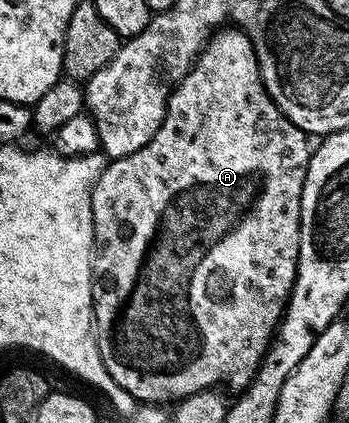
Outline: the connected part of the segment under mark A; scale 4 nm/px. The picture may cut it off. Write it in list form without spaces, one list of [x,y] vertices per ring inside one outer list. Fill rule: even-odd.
[[[222,26],[206,40],[205,47],[197,55],[197,59],[194,60],[189,73],[182,78],[181,83],[169,95],[169,101],[165,107],[165,117],[159,126],[159,130],[155,130],[155,138],[151,138],[151,142],[147,142],[147,146],[135,150],[135,154],[118,156],[106,163],[104,170],[101,171],[99,178],[95,182],[93,193],[91,194],[91,218],[93,219],[93,243],[95,245],[93,254],[93,327],[95,329],[97,345],[99,346],[99,354],[103,358],[103,366],[107,370],[107,374],[111,374],[111,378],[115,378],[118,386],[123,390],[127,390],[127,394],[131,394],[134,401],[140,402],[145,406],[165,406],[168,405],[168,400],[180,402],[185,397],[196,392],[208,392],[221,386],[217,384],[226,384],[229,388],[237,388],[236,390],[244,390],[249,387],[253,376],[257,373],[257,368],[261,365],[262,358],[269,351],[270,343],[277,331],[277,325],[281,323],[281,318],[285,315],[285,305],[289,298],[289,291],[293,289],[293,283],[297,277],[299,238],[301,237],[301,195],[303,194],[303,182],[309,169],[309,158],[311,155],[311,143],[309,144],[309,140],[310,137],[299,126],[292,124],[279,110],[279,106],[275,106],[275,102],[267,94],[265,83],[259,70],[257,55],[248,34],[236,26]]]

